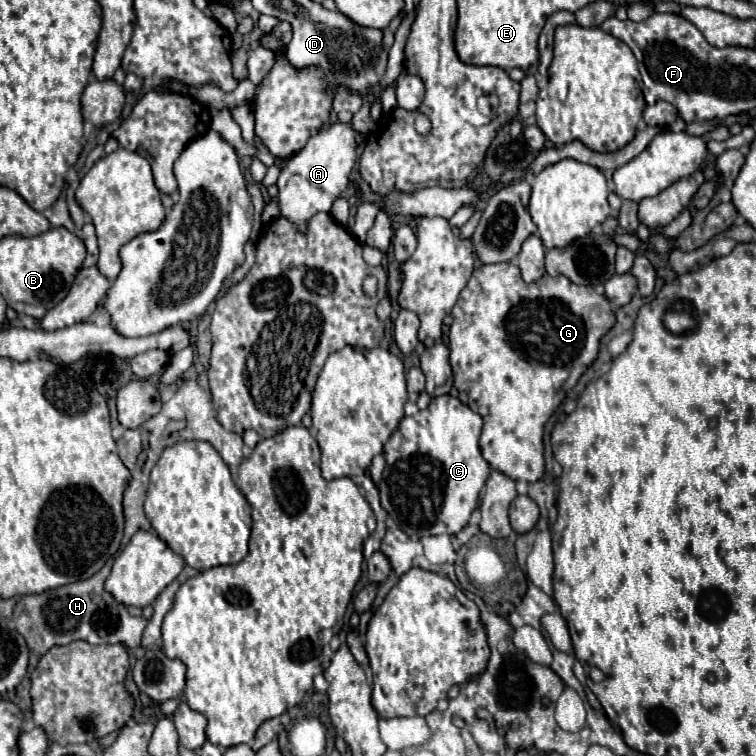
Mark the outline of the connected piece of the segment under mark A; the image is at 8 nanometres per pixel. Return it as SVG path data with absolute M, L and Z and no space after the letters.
M334 122L334 124L328 124L328 126L320 128L318 134L308 138L308 144L300 152L296 152L290 160L286 160L286 166L280 172L280 180L276 182L276 186L280 190L278 192L280 214L284 218L288 218L296 228L304 230L308 220L314 214L330 210L332 202L346 190L354 164L356 164L356 130L352 128L352 122Z

